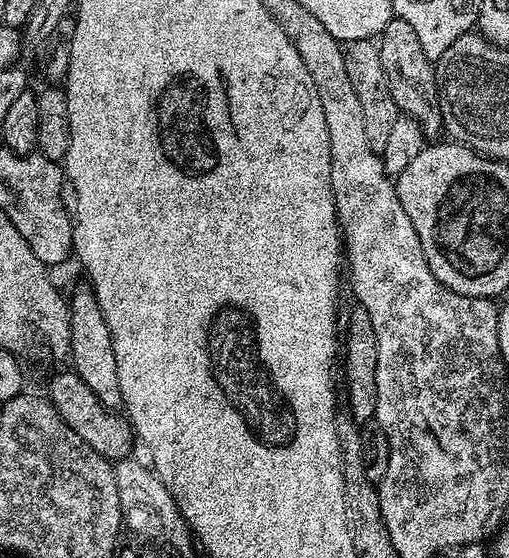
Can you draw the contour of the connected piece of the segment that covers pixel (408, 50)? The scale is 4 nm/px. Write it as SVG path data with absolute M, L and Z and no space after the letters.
M394 17L390 23L382 29L379 36L379 57L383 61L383 73L387 73L387 86L391 88L391 97L395 97L395 105L398 112L414 119L422 129L425 137L442 134L443 126L440 113L440 95L437 92L437 68L434 60L423 53L423 45L419 45L419 37L407 21Z

